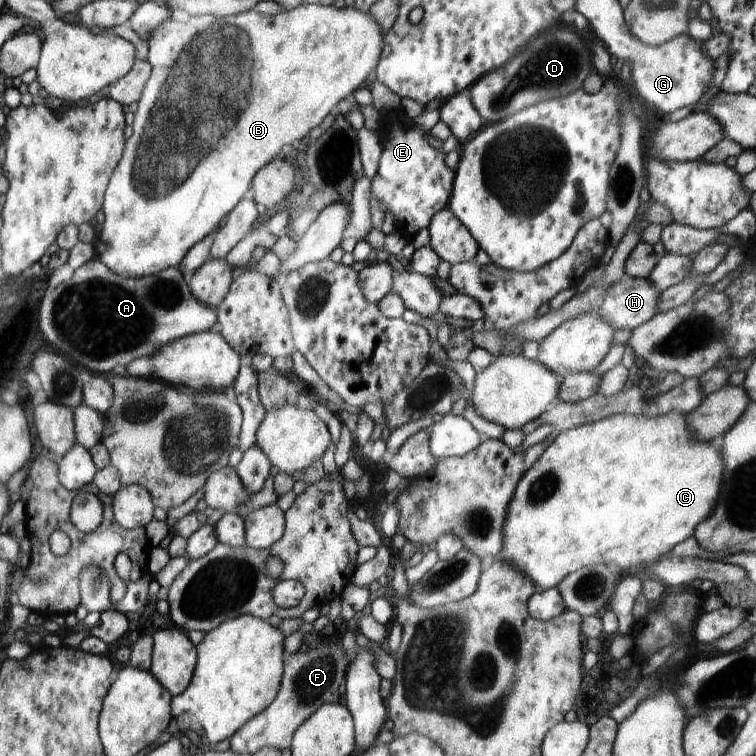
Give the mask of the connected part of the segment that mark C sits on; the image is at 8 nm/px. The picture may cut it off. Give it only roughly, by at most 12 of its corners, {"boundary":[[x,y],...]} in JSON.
{"boundary":[[687,416],[563,430],[501,557],[545,591],[652,565],[710,514]]}

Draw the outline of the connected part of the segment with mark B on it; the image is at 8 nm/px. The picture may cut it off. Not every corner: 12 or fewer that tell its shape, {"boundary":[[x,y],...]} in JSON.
{"boundary":[[368,12],[165,20],[95,257],[178,267],[374,72]]}

